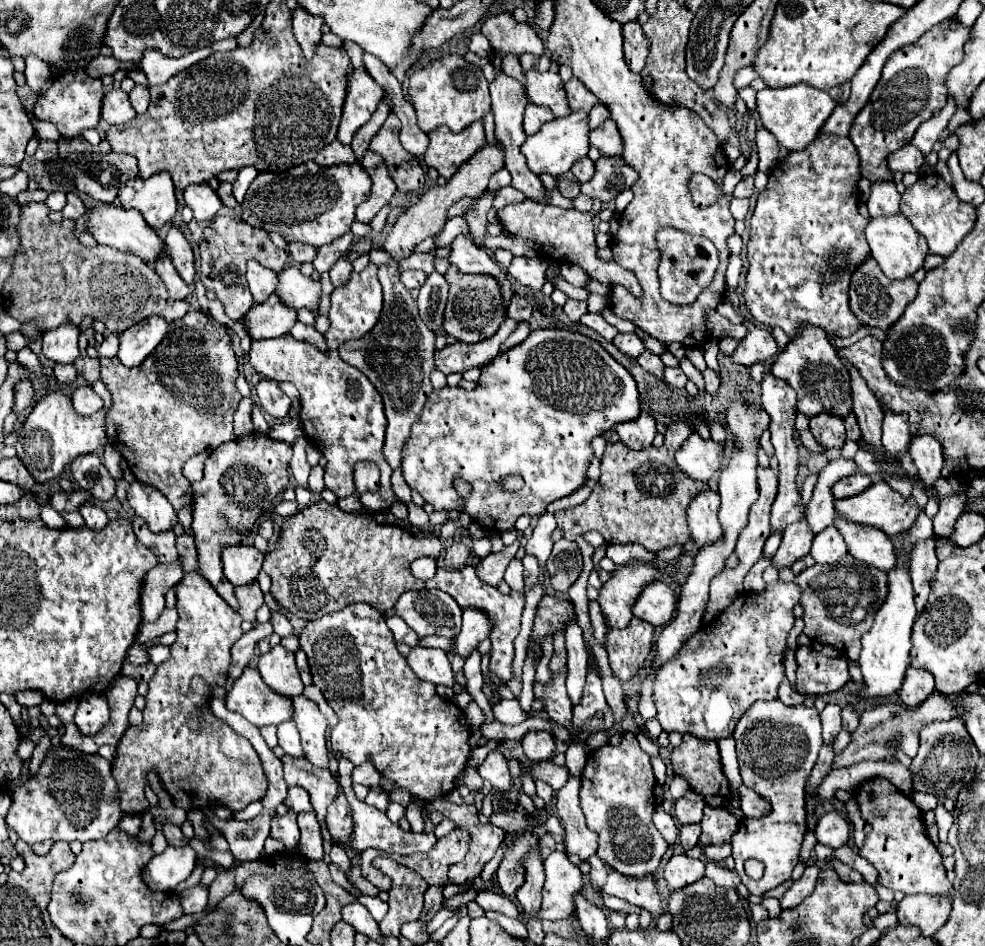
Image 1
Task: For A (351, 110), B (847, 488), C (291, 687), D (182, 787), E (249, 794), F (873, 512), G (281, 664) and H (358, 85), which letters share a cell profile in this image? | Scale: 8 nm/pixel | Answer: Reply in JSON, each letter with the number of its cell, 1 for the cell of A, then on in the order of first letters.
{"A":1,"B":2,"C":3,"D":4,"E":4,"F":5,"G":3,"H":1}

